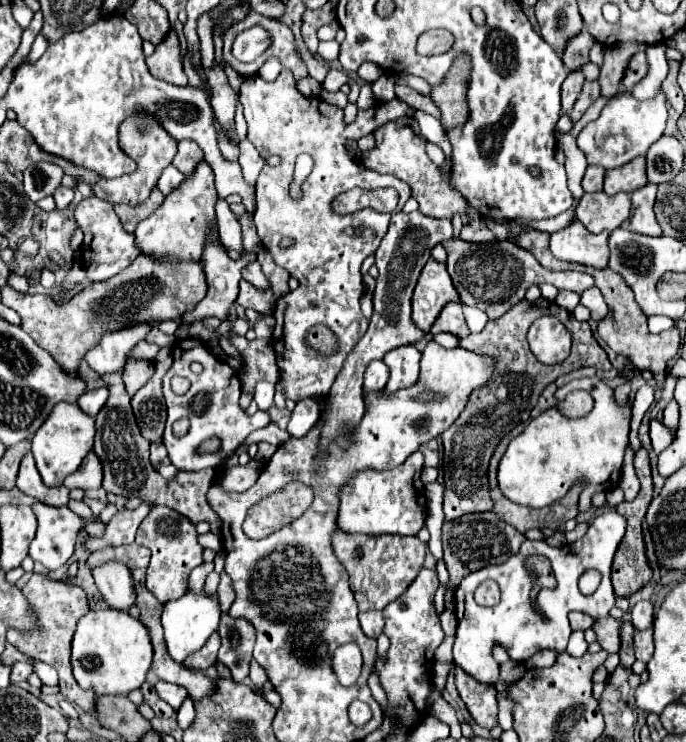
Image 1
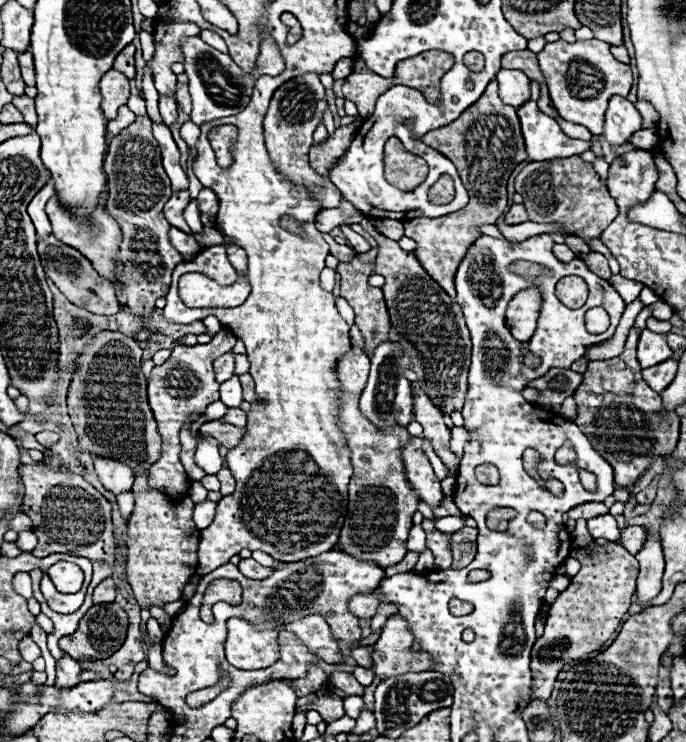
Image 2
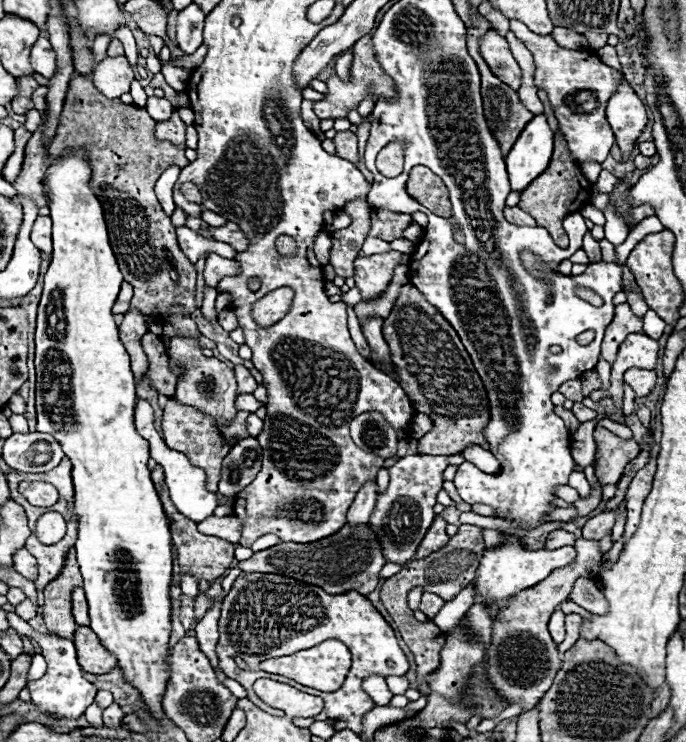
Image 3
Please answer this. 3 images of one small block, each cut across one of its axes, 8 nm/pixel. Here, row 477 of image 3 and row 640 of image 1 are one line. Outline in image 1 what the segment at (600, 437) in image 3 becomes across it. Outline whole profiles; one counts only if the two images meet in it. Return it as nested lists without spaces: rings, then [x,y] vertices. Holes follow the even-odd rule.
[[[612,616],[598,618],[592,624],[592,630],[596,632],[596,642],[606,650],[606,652],[620,652],[620,620],[614,620]]]

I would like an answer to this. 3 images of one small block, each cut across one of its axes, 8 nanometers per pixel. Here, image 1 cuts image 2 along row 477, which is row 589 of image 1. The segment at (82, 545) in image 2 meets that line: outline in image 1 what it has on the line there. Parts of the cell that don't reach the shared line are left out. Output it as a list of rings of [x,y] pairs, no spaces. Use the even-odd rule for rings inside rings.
[[[32,574],[28,584],[22,588],[22,594],[30,602],[30,606],[38,618],[40,628],[34,632],[28,632],[28,634],[22,634],[20,630],[8,630],[8,642],[12,646],[16,646],[20,652],[24,652],[28,658],[38,658],[38,660],[54,666],[58,670],[58,676],[60,676],[58,686],[60,686],[62,696],[68,702],[76,704],[78,708],[92,712],[96,694],[92,690],[82,690],[78,686],[78,682],[74,680],[72,668],[70,668],[70,642],[72,642],[74,630],[76,630],[76,622],[90,610],[84,590],[76,588],[72,584],[66,584],[62,580],[50,580],[48,576]]]

